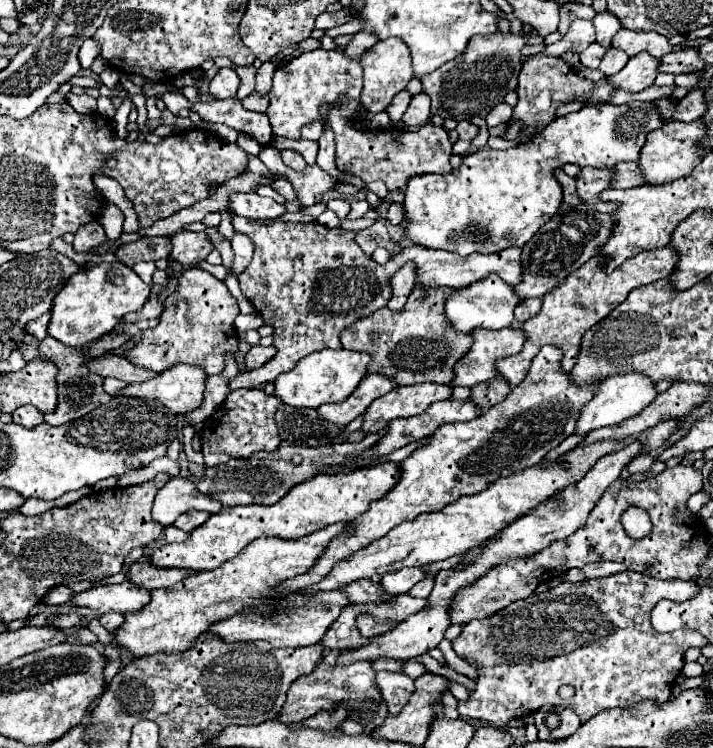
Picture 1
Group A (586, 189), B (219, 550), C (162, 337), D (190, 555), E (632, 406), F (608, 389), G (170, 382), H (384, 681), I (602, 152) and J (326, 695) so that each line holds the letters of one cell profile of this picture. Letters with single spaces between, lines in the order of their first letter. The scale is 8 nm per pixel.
A
B D
C
E F
G
H
I
J

